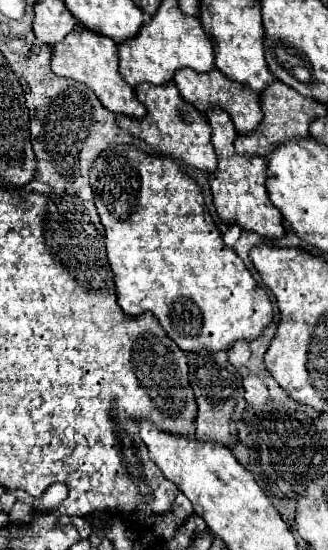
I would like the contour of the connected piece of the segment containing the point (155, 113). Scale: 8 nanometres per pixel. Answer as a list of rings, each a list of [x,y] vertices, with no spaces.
[[[172,82],[170,86],[138,86],[136,94],[138,94],[138,100],[146,106],[146,116],[144,118],[116,116],[120,128],[144,140],[160,154],[164,156],[170,154],[172,158],[178,158],[192,168],[198,168],[204,172],[212,172],[216,168],[216,154],[210,144],[212,130],[210,130],[208,118],[196,106],[188,106],[188,102],[182,100],[182,96],[178,94],[178,88]]]

